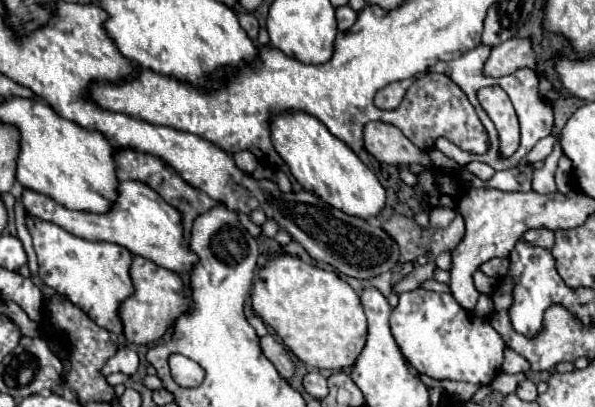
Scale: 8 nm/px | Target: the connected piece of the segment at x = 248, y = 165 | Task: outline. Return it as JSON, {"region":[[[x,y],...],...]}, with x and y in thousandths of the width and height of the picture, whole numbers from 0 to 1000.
{"region":[[[398,373],[392,383],[392,393],[395,393],[395,408],[402,418],[415,423],[415,428],[422,428],[429,418],[429,408],[432,408],[432,388],[429,383],[418,383],[418,373]]]}

